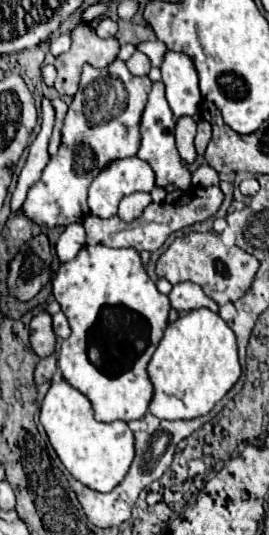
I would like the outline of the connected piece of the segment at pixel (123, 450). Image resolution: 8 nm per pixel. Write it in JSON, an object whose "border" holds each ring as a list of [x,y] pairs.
{"border":[[[66,380],[52,382],[40,410],[40,422],[64,468],[84,486],[96,492],[110,492],[126,476],[134,458],[134,434],[126,422],[98,422],[90,400]]]}

